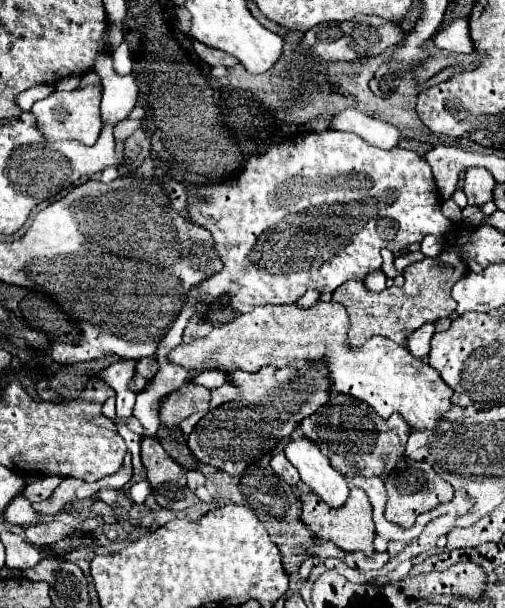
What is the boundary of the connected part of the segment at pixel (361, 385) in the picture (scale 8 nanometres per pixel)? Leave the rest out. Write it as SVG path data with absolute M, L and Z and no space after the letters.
M317 302L317 304L313 304L311 308L299 308L297 304L291 304L291 306L257 306L253 312L249 312L249 314L241 314L239 318L235 318L233 322L229 322L229 324L225 324L225 326L217 326L217 328L213 328L213 332L209 334L209 336L205 336L205 338L197 338L195 342L191 342L191 344L179 344L177 348L173 348L171 352L169 352L169 362L173 362L173 364L179 364L179 366L183 366L187 372L205 372L205 370L211 370L211 368L207 368L207 362L213 362L215 364L215 370L221 370L221 372L225 372L227 376L231 376L231 372L235 370L235 368L239 368L239 370L243 370L243 372L259 372L259 368L265 368L265 366L273 366L273 368L285 368L285 366L291 366L291 364L295 364L295 362L307 362L307 364L323 364L323 368L327 370L327 374L329 374L329 390L333 390L333 392L341 392L341 394L349 394L349 396L353 396L353 398L357 398L357 400L363 400L363 402L367 402L371 408L375 408L375 412L381 416L381 418L389 418L393 412L399 412L405 420L407 420L407 424L413 428L413 430L431 430L431 428L435 428L435 424L437 424L437 420L441 420L443 418L443 414L451 408L451 396L453 396L453 392L451 392L451 388L441 380L441 376L439 376L439 372L435 370L435 368L431 368L429 364L425 364L425 362L421 362L419 358L415 358L405 346L397 346L393 340L389 340L389 338L385 338L385 336L375 336L375 338L371 338L371 340L367 340L363 346L359 346L359 348L353 348L351 344L349 344L349 336L347 336L347 332L349 332L349 316L347 316L347 310L341 306L341 304L335 304L335 302Z

